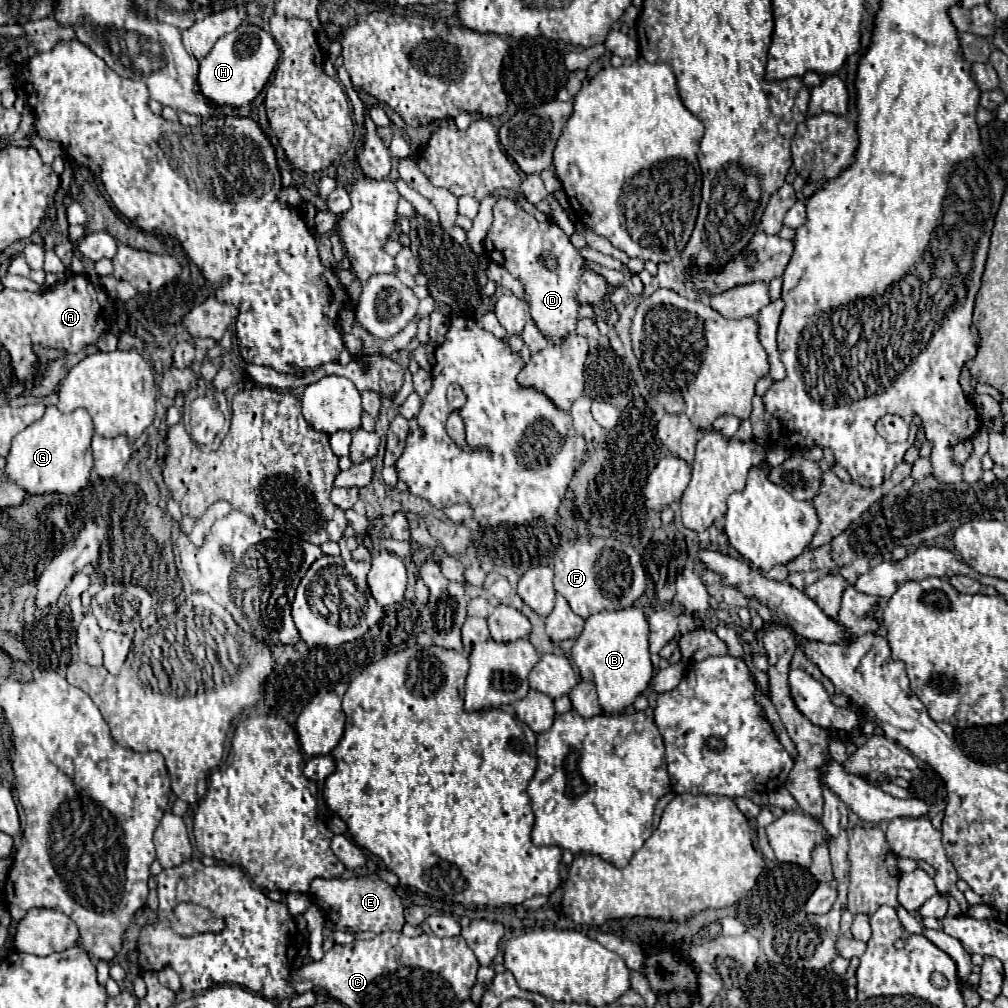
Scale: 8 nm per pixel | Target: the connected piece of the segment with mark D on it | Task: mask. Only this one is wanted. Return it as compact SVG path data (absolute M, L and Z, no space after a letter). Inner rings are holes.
M500 198L494 204L494 222L484 240L484 250L488 252L492 262L504 266L526 284L532 318L540 332L548 338L548 342L560 342L574 330L580 304L598 304L608 292L606 280L600 274L584 268L584 258L570 244L568 236L558 228L558 224L536 222L508 198ZM542 250L552 250L552 254L556 256L556 272L544 268L540 260Z

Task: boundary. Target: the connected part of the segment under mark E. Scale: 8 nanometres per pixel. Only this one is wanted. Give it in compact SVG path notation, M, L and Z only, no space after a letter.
M376 874L368 878L352 878L352 880L324 880L316 878L310 886L310 898L328 914L328 918L338 926L352 934L356 932L374 932L380 934L384 930L402 930L404 926L404 906L402 898L394 892L394 888L380 880Z

